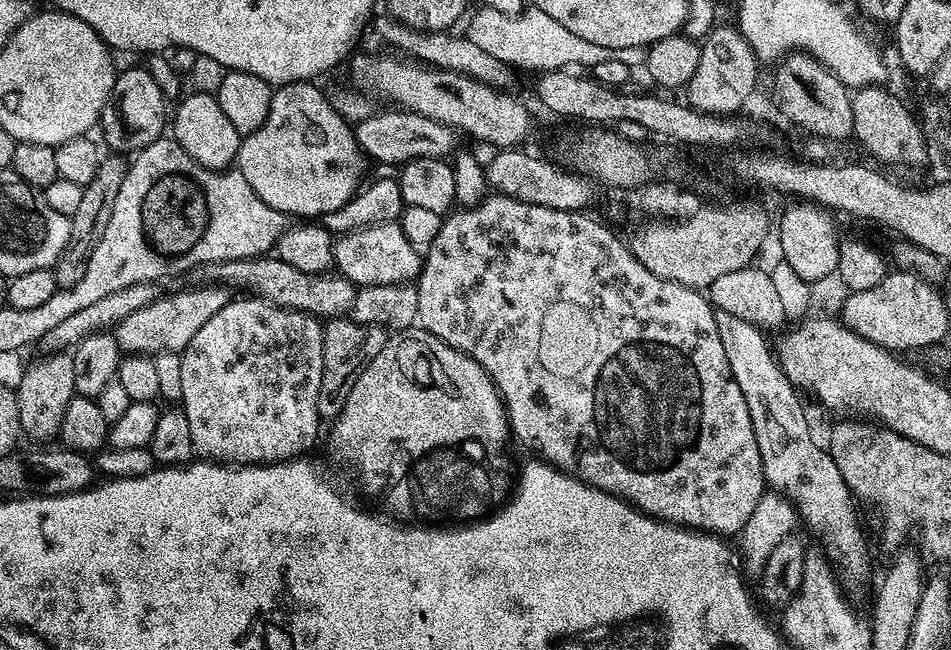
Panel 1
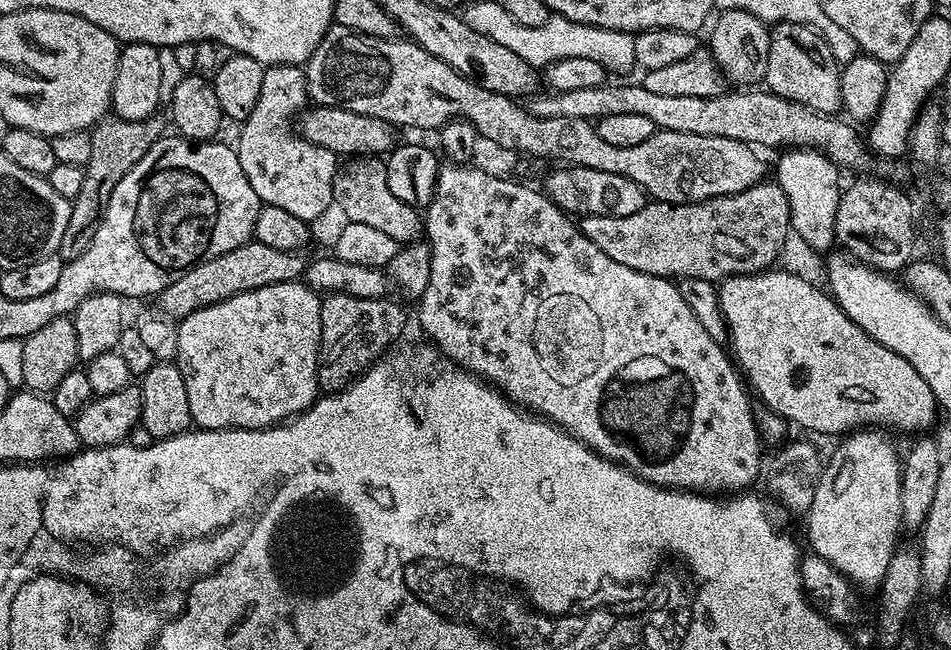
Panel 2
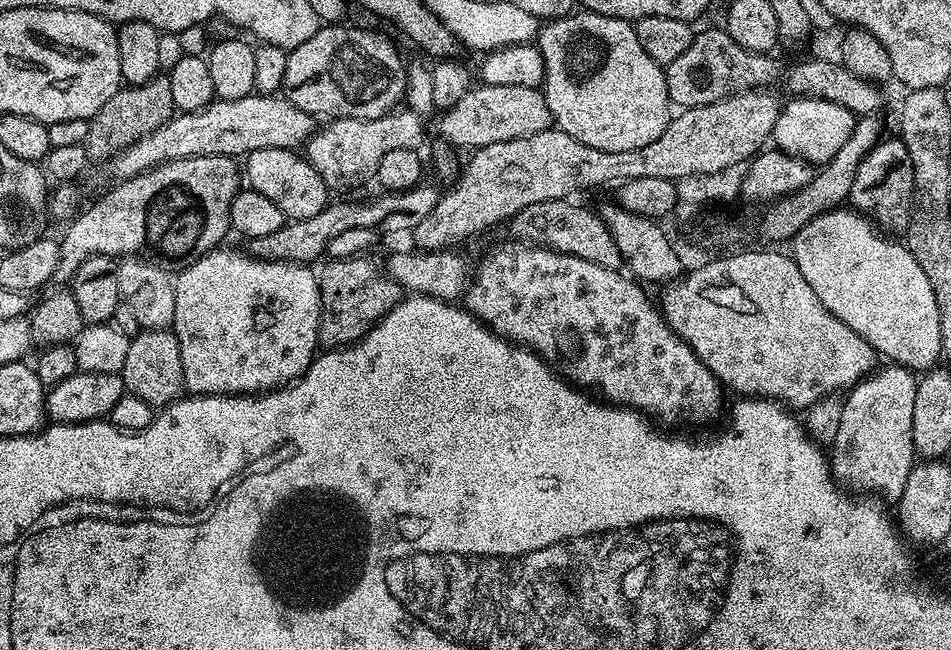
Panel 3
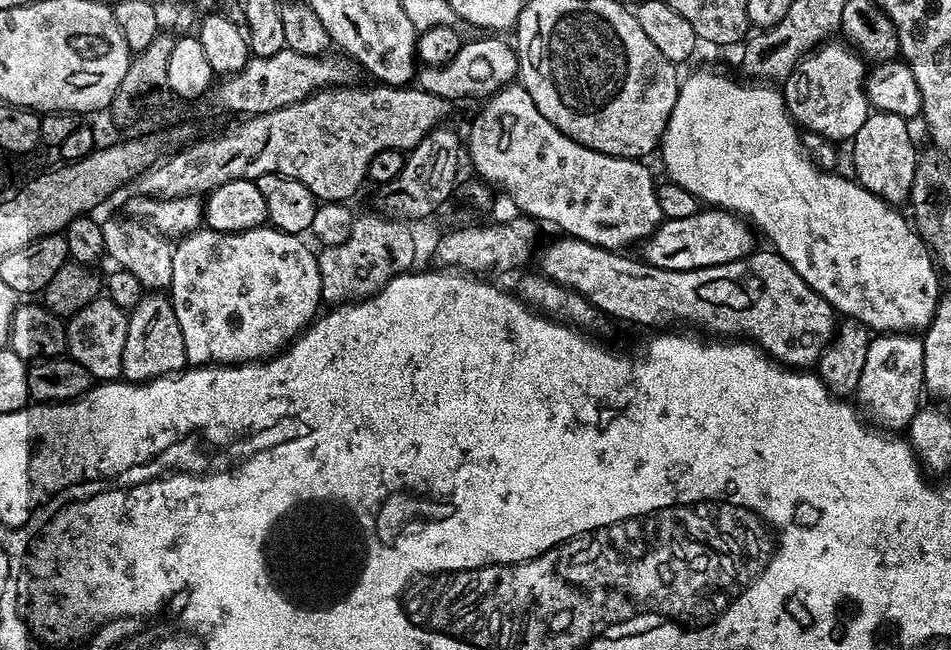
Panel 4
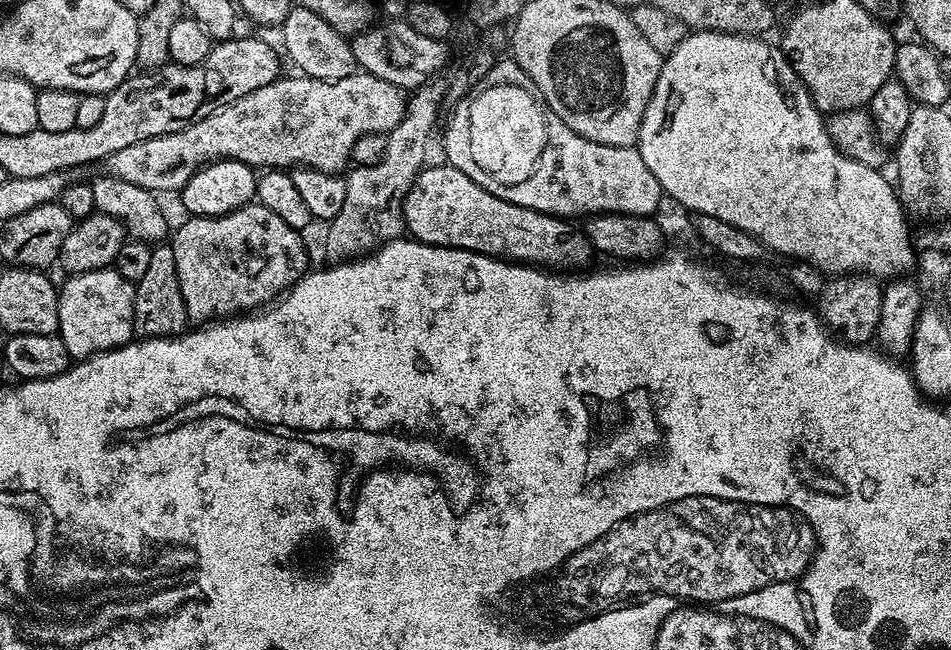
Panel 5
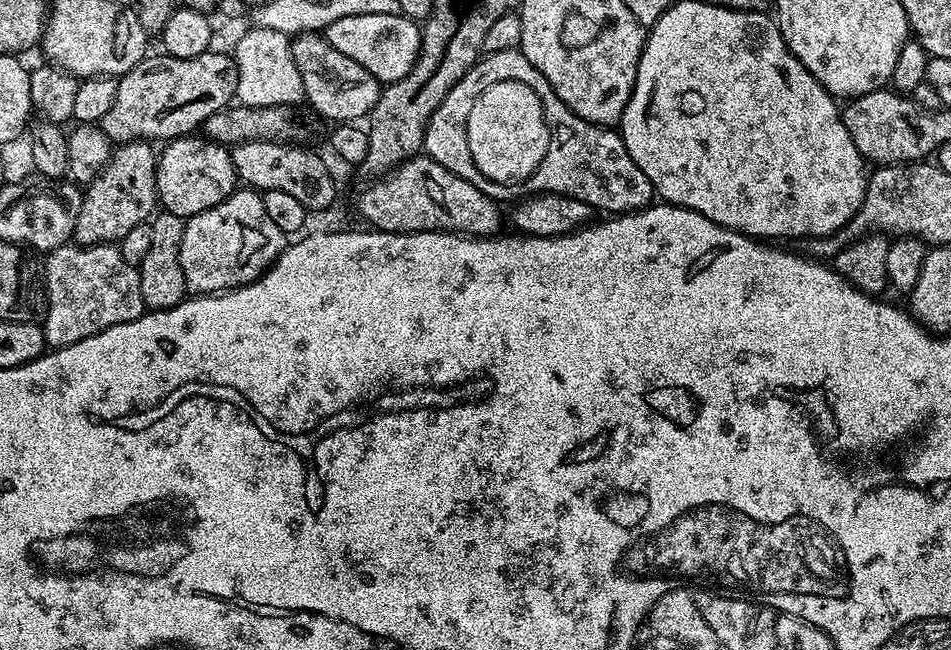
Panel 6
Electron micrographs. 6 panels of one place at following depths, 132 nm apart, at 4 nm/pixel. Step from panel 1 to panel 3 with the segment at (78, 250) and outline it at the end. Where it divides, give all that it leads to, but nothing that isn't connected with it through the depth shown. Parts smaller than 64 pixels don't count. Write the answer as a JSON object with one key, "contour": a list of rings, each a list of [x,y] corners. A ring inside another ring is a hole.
{"contour":[[[167,74],[150,78],[150,82],[121,87],[110,98],[110,102],[106,102],[106,106],[102,106],[102,110],[98,110],[98,114],[94,114],[88,121],[86,147],[89,157],[93,161],[111,161],[112,157],[134,142],[158,130],[158,126],[171,120],[175,112],[174,93],[170,91],[170,78]]]}

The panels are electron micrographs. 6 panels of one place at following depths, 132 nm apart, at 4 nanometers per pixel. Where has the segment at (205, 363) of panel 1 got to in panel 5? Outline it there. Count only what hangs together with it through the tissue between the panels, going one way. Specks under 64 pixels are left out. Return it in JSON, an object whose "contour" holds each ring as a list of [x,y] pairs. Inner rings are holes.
{"contour":[[[258,202],[242,206],[237,212],[225,216],[188,216],[185,221],[176,233],[171,233],[170,243],[174,250],[174,266],[178,270],[178,286],[182,286],[182,302],[186,302],[189,321],[197,325],[255,313],[279,300],[309,271],[308,252],[300,237],[303,235],[286,226],[278,214],[270,214],[270,210]]]}

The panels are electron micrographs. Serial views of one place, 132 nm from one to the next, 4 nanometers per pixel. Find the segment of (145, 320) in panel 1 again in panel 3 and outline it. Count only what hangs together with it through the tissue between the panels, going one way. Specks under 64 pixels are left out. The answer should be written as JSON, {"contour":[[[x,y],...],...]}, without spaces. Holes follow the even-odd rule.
{"contour":[[[421,182],[413,186],[405,192],[389,192],[387,194],[379,194],[373,200],[364,200],[359,204],[356,200],[344,200],[348,198],[340,198],[337,202],[329,203],[318,214],[314,214],[314,218],[302,218],[301,220],[293,220],[285,222],[281,228],[274,230],[274,234],[262,234],[262,238],[257,240],[249,239],[246,247],[247,255],[254,256],[258,260],[277,260],[278,262],[290,262],[291,264],[307,264],[311,265],[312,260],[316,260],[321,255],[327,253],[330,242],[334,242],[334,238],[338,238],[338,234],[343,234],[345,230],[370,230],[377,234],[383,232],[404,232],[411,233],[414,226],[418,226],[418,222],[422,222],[422,218],[426,218],[430,214],[430,210],[434,210],[434,206],[438,206],[442,195],[441,189],[436,189],[434,185]]]}

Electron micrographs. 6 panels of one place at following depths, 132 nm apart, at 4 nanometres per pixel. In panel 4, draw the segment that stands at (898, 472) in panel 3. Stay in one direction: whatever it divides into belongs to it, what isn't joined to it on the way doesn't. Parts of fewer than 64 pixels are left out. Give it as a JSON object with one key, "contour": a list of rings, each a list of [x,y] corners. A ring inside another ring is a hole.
{"contour":[[[903,332],[873,335],[868,341],[866,366],[856,387],[858,400],[868,404],[867,419],[884,430],[907,429],[908,423],[922,406],[920,392],[924,391],[923,339],[919,335]]]}

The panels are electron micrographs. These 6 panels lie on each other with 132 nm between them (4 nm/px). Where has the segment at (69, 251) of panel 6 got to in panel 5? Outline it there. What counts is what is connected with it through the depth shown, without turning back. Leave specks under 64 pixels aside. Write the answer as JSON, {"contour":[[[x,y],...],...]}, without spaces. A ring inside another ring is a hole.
{"contour":[[[115,267],[69,275],[67,279],[58,288],[58,334],[71,356],[77,361],[87,360],[100,352],[131,344],[134,339],[135,283],[122,278]]]}

